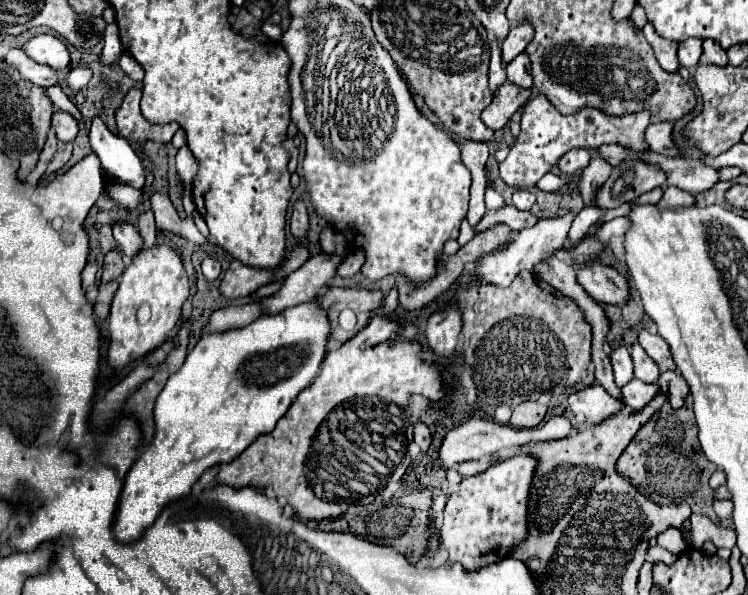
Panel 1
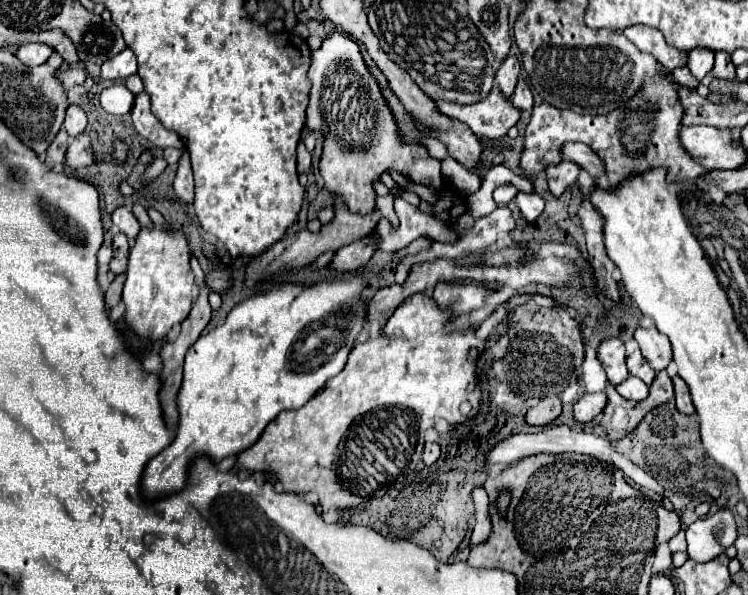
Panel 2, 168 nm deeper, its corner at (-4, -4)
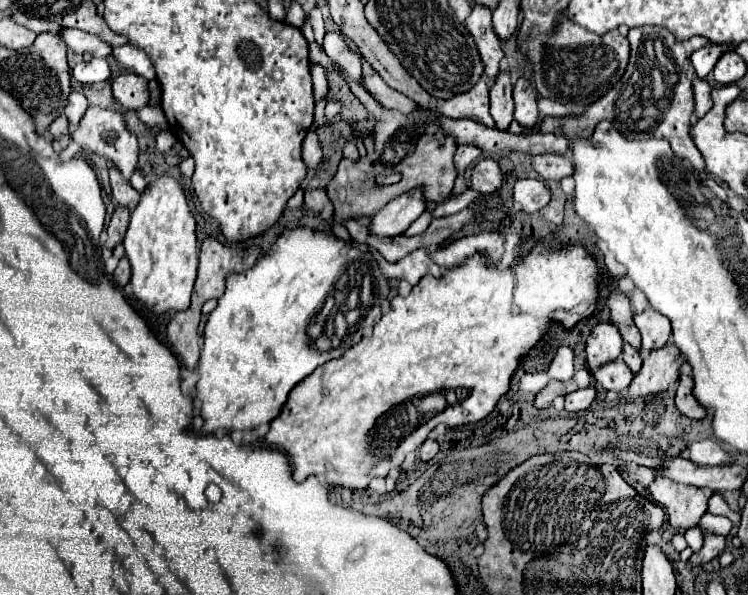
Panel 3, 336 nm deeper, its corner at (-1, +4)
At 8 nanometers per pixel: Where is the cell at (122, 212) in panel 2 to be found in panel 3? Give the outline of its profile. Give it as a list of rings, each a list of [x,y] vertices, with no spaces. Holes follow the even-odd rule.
[[[109,165],[109,177],[111,177],[111,189],[113,189],[113,199],[117,201],[119,207],[127,207],[133,209],[137,205],[137,201],[141,199],[141,195],[121,177],[121,173]]]

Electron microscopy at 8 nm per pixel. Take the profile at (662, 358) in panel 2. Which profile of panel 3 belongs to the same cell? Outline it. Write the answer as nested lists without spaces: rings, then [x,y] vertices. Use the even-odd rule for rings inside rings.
[[[649,307],[643,313],[637,313],[635,325],[643,337],[643,343],[641,343],[643,355],[651,353],[653,349],[661,349],[667,345],[669,335],[671,335],[671,323],[667,317],[663,317],[655,309]]]

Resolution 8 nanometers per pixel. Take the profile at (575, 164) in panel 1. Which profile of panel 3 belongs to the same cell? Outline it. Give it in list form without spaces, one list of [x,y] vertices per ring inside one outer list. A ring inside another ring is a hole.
[[[545,153],[533,157],[533,169],[547,181],[561,181],[563,177],[573,173],[573,163],[563,155]]]

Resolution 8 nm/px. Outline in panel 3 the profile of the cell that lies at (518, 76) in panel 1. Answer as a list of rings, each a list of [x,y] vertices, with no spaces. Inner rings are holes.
[[[519,77],[513,87],[513,99],[515,99],[515,119],[519,121],[521,127],[533,129],[539,119],[535,87],[527,79]]]

